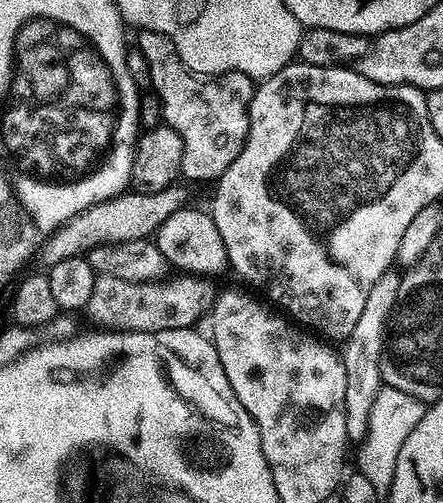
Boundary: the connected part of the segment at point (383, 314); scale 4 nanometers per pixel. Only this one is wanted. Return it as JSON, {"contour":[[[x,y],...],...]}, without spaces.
{"contour":[[[373,288],[368,292],[368,299],[356,327],[347,337],[342,352],[342,361],[345,364],[345,412],[346,412],[346,435],[354,442],[361,441],[366,436],[367,418],[371,413],[372,402],[382,387],[379,362],[382,350],[385,347],[386,325],[393,315],[395,302],[398,301],[397,288],[381,289]]]}

